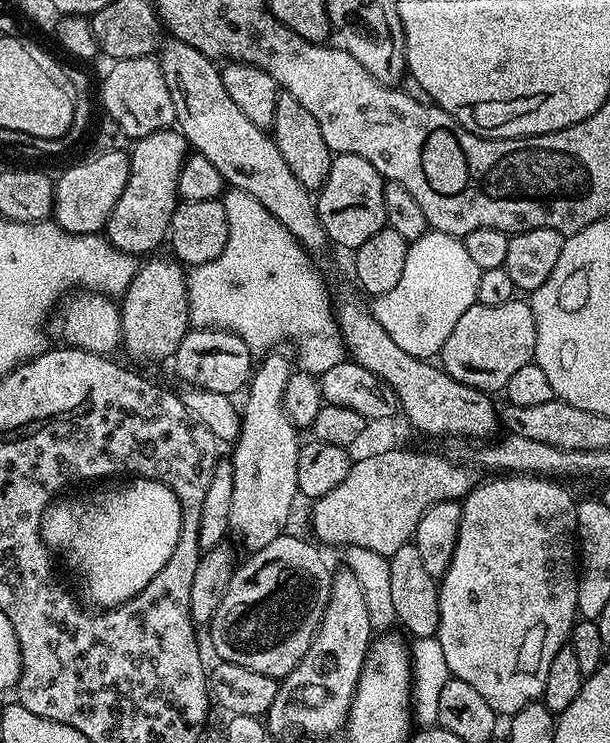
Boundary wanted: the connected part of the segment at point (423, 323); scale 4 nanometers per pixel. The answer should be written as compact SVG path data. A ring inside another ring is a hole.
M429 230L426 235L411 241L406 254L406 267L402 270L402 278L390 294L382 294L371 301L372 316L378 318L378 322L406 350L406 354L414 354L421 358L439 357L446 338L450 338L450 330L458 323L458 318L470 310L470 306L476 303L476 287L481 271L474 262L470 262L470 254L466 250L463 239L451 236L445 232Z

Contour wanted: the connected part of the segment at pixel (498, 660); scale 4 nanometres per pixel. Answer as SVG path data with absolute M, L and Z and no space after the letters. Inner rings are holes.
M500 474L496 476L497 480L485 479L483 482L476 485L474 491L468 496L465 496L462 501L464 513L462 514L462 522L458 530L458 546L454 546L454 558L450 562L450 566L446 570L446 574L439 581L440 585L440 625L435 634L435 639L442 646L442 654L446 654L446 666L449 673L455 679L467 682L468 685L474 686L474 690L478 690L478 694L482 694L482 698L486 698L486 702L490 702L492 709L497 714L514 714L518 710L522 710L527 704L537 703L544 695L544 687L546 686L546 674L550 674L550 662L554 662L554 654L558 654L560 648L565 647L569 643L572 635L572 625L578 619L577 606L578 606L578 590L579 582L578 577L578 541L577 541L577 528L576 528L576 506L578 503L577 497L572 497L566 489L563 488L563 483L557 482L552 478L545 478L542 476L531 476L525 474Z

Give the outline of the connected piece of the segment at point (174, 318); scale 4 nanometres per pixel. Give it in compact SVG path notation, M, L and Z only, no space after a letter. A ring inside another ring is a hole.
M156 258L145 259L137 267L136 276L130 282L120 304L122 348L136 360L164 360L167 356L168 359L175 357L182 338L190 331L185 265L175 258L152 259Z

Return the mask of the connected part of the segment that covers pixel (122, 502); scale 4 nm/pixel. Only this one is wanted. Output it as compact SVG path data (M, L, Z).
M128 478L113 484L116 485L105 492L94 493L92 500L57 499L44 511L40 523L40 533L48 551L59 559L61 556L76 571L85 594L96 603L93 605L104 610L134 598L153 580L158 570L170 562L170 554L174 554L174 546L178 546L182 526L182 510L178 498L162 482Z

